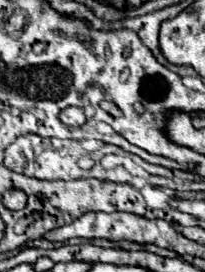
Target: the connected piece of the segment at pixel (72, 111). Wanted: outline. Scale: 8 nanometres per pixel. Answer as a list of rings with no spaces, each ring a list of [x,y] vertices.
[[[67,107],[67,109],[63,109],[59,119],[63,123],[67,123],[67,125],[73,125],[73,127],[81,127],[87,121],[87,117],[85,117],[81,107]]]

